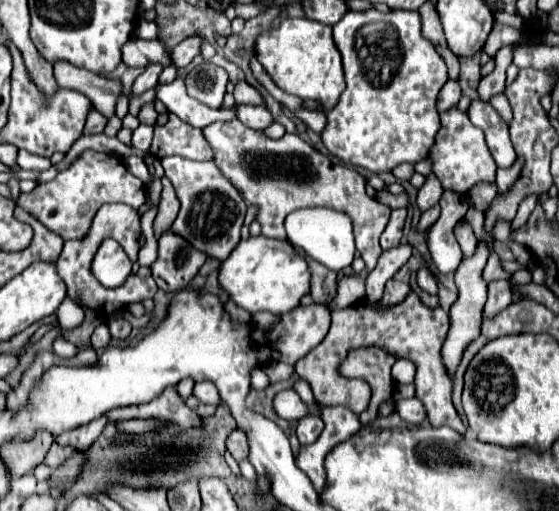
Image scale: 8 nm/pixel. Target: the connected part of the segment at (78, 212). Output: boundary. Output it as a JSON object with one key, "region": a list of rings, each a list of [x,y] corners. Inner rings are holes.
{"region":[[[94,150],[82,152],[82,156],[68,170],[60,172],[52,182],[42,182],[30,194],[20,194],[16,200],[18,206],[22,206],[28,214],[38,218],[48,230],[56,232],[64,240],[82,240],[88,234],[88,226],[92,224],[98,208],[108,202],[140,208],[146,202],[144,182],[126,170],[122,158]]]}

